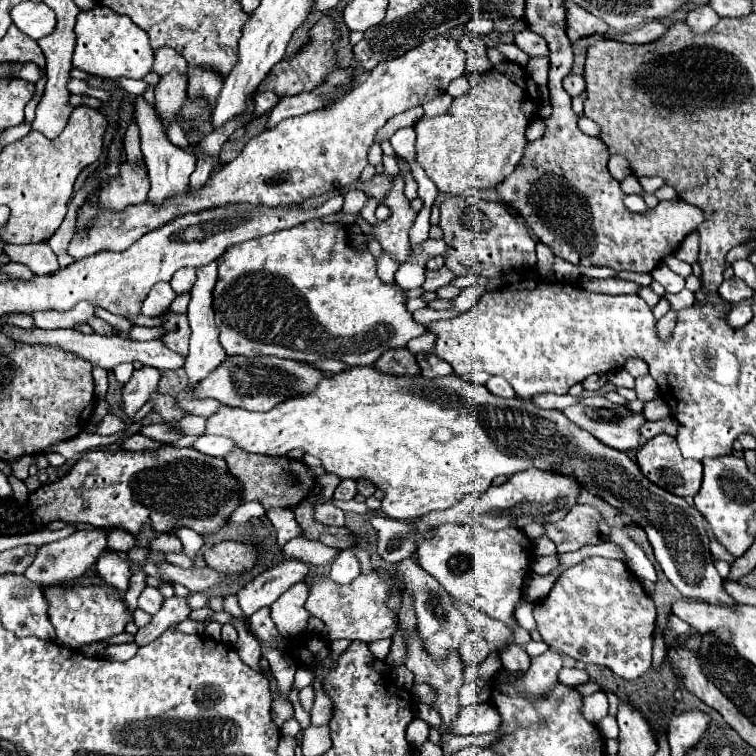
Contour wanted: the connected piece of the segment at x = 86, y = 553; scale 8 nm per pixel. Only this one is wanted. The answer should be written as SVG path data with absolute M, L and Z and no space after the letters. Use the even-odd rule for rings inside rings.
M85 529L85 531L73 533L67 539L43 545L37 551L35 561L27 567L24 575L29 581L33 581L41 587L55 585L55 583L65 583L65 581L71 581L75 577L81 577L91 565L95 565L97 557L107 549L107 535L109 535L109 529Z

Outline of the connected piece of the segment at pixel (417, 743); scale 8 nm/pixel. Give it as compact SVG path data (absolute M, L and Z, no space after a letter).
M415 717L415 719L407 725L405 735L407 735L407 741L409 741L411 747L421 747L421 745L427 741L427 737L429 737L429 725L427 725L423 719Z

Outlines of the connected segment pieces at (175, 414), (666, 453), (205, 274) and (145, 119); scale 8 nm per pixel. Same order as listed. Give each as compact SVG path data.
M153 393L153 395L151 395L151 401L153 401L153 409L155 409L157 413L161 413L165 421L173 421L173 419L181 419L181 417L185 417L185 413L177 407L175 399L169 397L169 395Z
M661 433L661 435L653 437L653 441L649 441L643 447L643 451L637 455L637 465L649 481L657 483L657 487L661 487L661 489L665 489L677 497L695 497L699 493L701 477L703 477L703 465L701 465L701 461L685 459L677 447L677 441L671 435Z
M217 261L197 269L197 281L191 289L191 303L189 303L189 309L187 309L187 317L189 317L189 325L191 325L191 341L189 341L189 355L187 355L187 361L185 361L185 371L187 371L187 377L189 377L189 389L193 389L197 385L197 381L203 381L213 369L217 369L217 365L221 365L225 359L227 359L227 353L221 349L219 341L217 341L217 335L213 335L213 329L215 327L215 321L213 321L213 307L211 307L211 301L213 301L213 285L217 281Z
M143 95L137 97L135 101L135 121L139 125L139 135L141 135L141 151L145 155L145 163L147 163L147 171L149 171L149 181L151 181L151 191L149 191L149 201L151 203L163 203L165 197L177 195L187 191L189 187L189 175L195 169L195 155L189 151L183 151L179 147L175 147L169 139L167 133L157 117L157 111L153 109L153 105L149 105Z

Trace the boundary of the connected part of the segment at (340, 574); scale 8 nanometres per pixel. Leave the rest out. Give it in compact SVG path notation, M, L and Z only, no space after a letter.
M345 549L345 551L341 551L341 553L335 557L335 561L333 561L333 565L331 565L329 577L331 577L335 583L339 583L339 585L347 585L347 583L351 583L359 573L361 573L359 559L355 557L355 553L353 553L351 549Z

